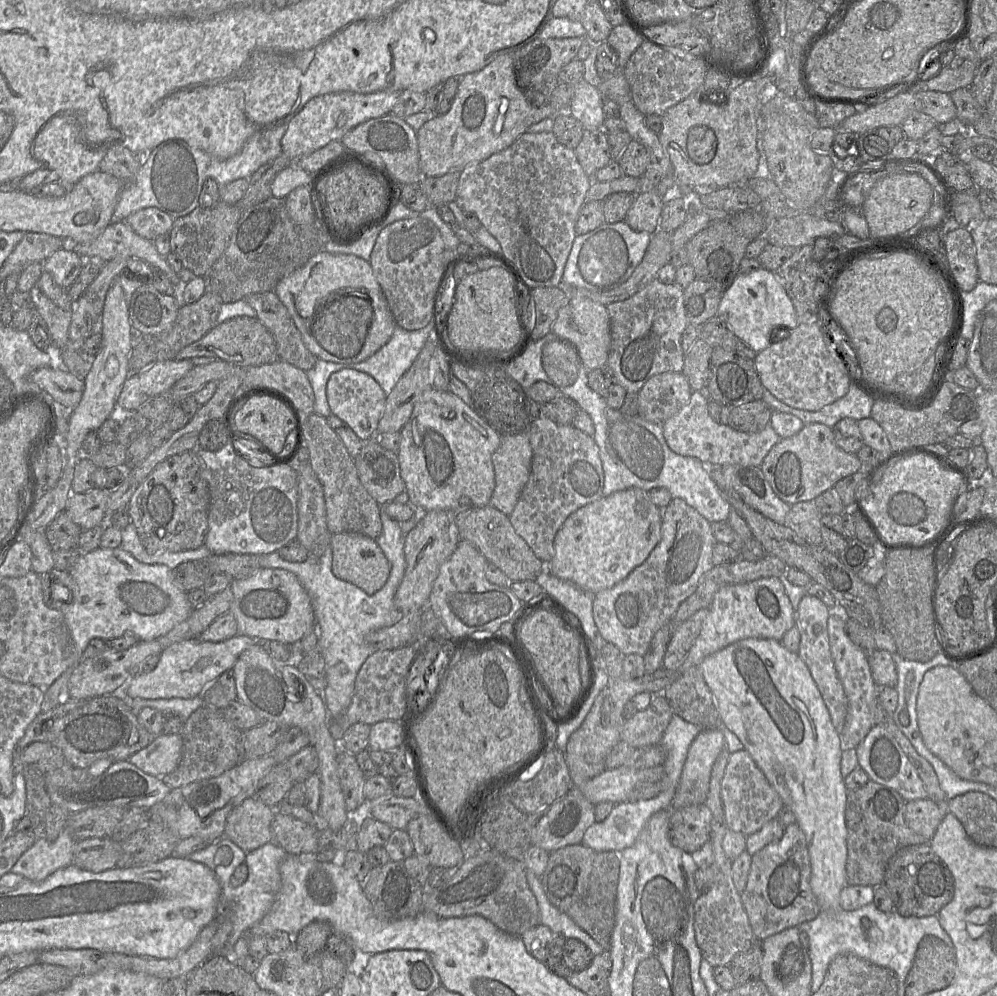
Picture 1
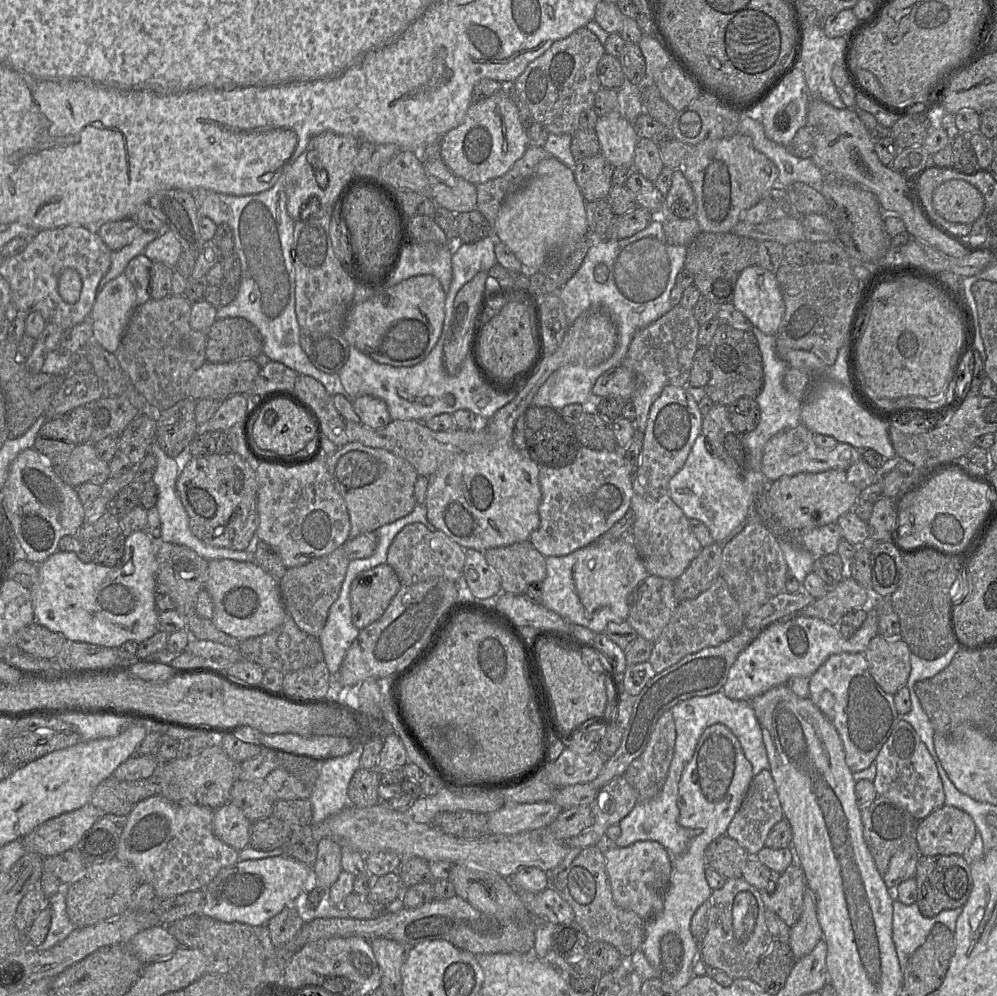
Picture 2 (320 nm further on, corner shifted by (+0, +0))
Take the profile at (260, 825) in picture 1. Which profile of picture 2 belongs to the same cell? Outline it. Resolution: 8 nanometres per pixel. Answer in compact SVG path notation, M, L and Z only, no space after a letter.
M232 802L214 811L212 830L214 835L241 851L250 845L250 829L252 822Z

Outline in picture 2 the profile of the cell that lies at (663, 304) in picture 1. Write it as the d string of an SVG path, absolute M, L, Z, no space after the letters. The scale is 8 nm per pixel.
M677 305L634 335L621 365L638 376L638 389L631 397L636 411L633 421L636 430L644 434L651 405L666 385L688 385L693 358L698 349L699 328L692 309Z

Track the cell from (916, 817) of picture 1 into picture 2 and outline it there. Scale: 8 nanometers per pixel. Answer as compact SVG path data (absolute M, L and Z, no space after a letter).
M943 805L918 822L915 831L920 856L960 855L976 835L972 818L964 811Z

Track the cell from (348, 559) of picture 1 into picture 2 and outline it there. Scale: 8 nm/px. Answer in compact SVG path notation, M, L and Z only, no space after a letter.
M388 563L359 573L350 587L353 624L362 630L380 619L401 586Z

